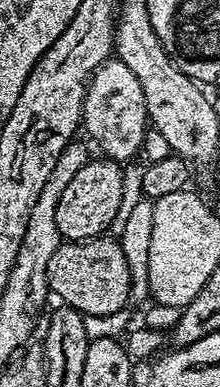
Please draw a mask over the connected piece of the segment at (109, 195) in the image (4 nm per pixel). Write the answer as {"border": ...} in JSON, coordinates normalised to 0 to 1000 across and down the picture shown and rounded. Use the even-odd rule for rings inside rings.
{"border":[[[482,408],[400,411],[368,439],[350,439],[277,499],[277,522],[259,522],[259,594],[291,623],[418,620],[491,597],[486,587],[545,566],[559,532],[559,444],[536,421]]]}

